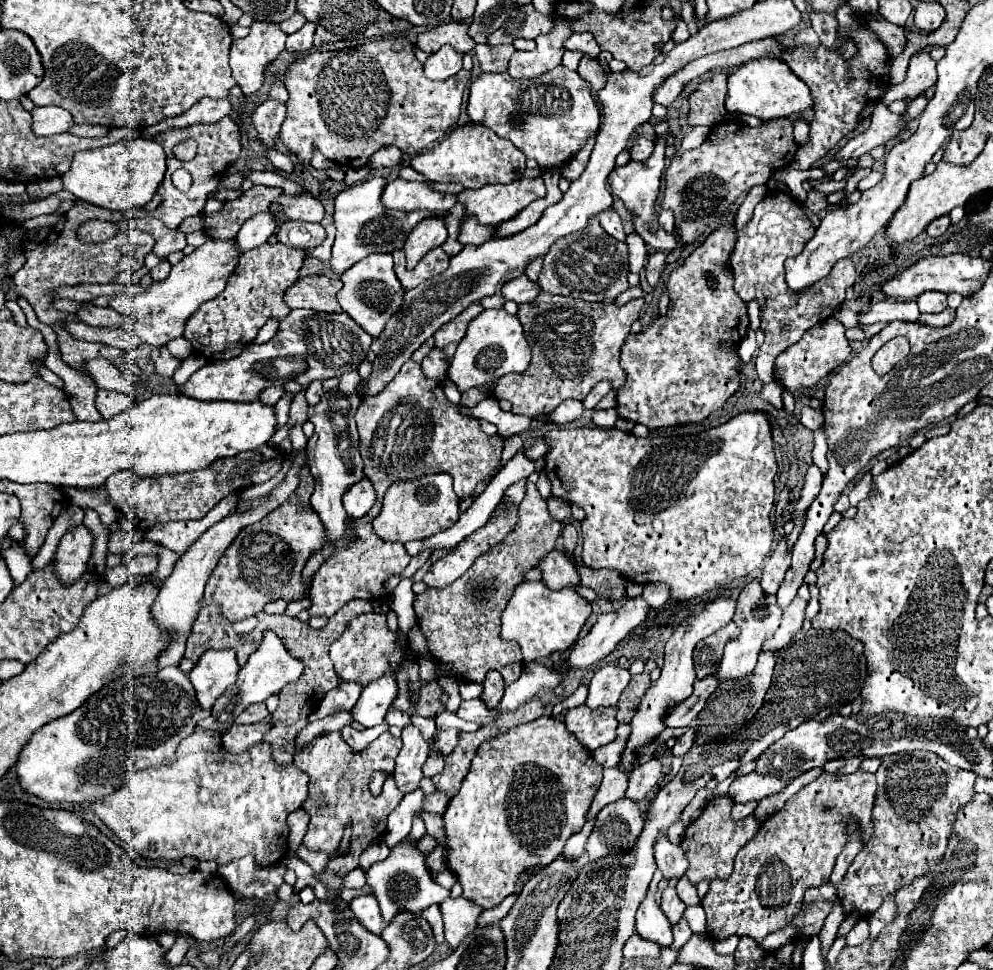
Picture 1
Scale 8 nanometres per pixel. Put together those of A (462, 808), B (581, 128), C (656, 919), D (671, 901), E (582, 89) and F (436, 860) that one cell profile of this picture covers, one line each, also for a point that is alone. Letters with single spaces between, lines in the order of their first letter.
A
B E
C
D
F

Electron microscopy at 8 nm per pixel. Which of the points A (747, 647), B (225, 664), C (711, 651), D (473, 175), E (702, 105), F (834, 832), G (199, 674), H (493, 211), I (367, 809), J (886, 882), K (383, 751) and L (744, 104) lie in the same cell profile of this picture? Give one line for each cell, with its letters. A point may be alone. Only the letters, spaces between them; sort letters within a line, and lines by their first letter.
A
B G
C
D
E
F
H
I K
J
L

